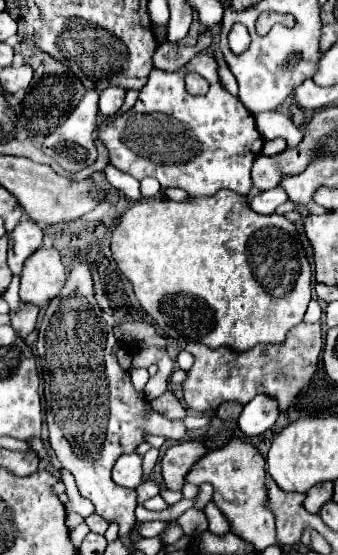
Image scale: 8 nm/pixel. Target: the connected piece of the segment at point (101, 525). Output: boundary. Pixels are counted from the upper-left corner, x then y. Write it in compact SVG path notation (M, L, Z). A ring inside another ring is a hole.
M92 514L92 516L88 516L84 522L88 524L88 528L90 528L92 532L98 532L98 534L104 534L104 532L108 530L108 522L106 522L102 516Z

